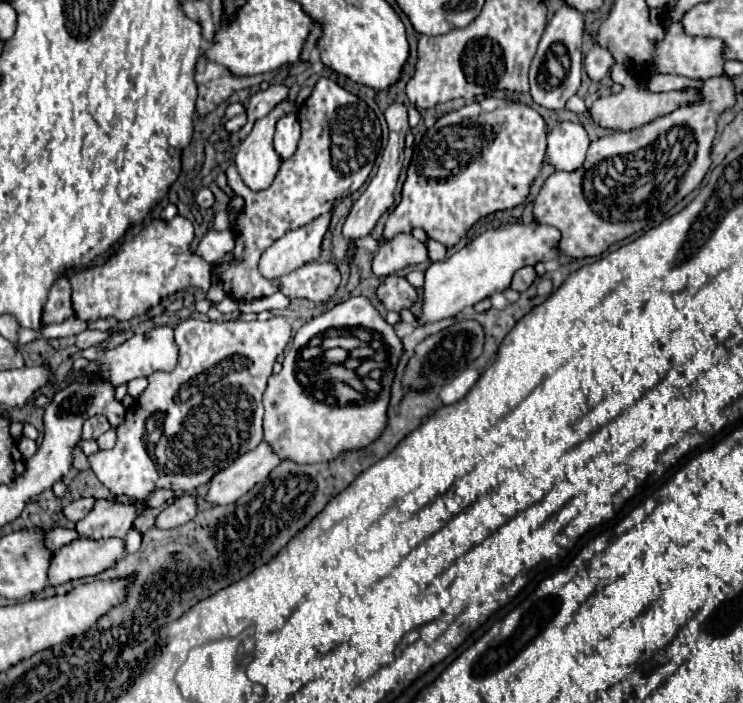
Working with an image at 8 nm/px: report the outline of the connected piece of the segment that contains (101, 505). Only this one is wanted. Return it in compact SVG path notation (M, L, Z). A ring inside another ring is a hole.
M100 500L94 504L88 516L76 524L74 530L80 538L122 538L132 528L136 514L142 510L144 508L132 504L124 506L112 500Z

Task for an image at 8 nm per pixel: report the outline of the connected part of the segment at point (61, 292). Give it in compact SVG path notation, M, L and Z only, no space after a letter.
M60 278L50 288L50 294L48 294L48 300L46 300L46 306L44 306L44 314L42 314L42 328L46 328L48 324L64 322L70 316L74 316L70 280L68 278Z

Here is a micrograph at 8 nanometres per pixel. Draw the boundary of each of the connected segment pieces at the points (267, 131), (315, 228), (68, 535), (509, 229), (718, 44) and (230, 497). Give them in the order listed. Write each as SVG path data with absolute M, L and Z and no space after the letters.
M290 100L280 102L268 116L254 124L252 132L238 146L234 164L244 184L250 186L252 190L268 188L280 170L282 162L272 146L272 136L278 118L284 116L286 112L296 112L296 104Z
M330 214L312 220L310 224L288 232L284 238L276 240L270 248L266 248L260 256L258 270L264 278L280 278L302 264L314 262L320 258L320 244L328 230Z
M56 526L56 528L52 528L50 532L44 534L44 548L46 548L46 550L58 550L58 548L70 544L70 542L76 540L76 538L78 538L78 536L74 536L74 530L72 530L72 528L66 530L66 528Z
M504 224L482 232L478 238L468 242L464 248L454 252L448 260L432 262L424 270L422 286L422 308L416 316L418 324L432 324L442 318L456 316L464 306L474 306L476 302L502 292L510 286L512 274L530 264L546 262L554 258L554 248L558 244L558 230L546 228L542 224Z
M674 22L668 26L668 32L664 40L658 42L656 54L654 54L654 64L648 64L646 76L652 72L662 72L662 74L680 74L688 78L714 78L722 76L722 66L724 66L724 56L722 56L722 40L706 40L706 38L696 38L696 36L686 36L682 32L682 24Z
M260 444L256 450L246 452L234 460L234 464L210 478L206 500L216 506L232 504L234 500L242 498L254 484L266 480L270 470L278 464L280 458L274 456L266 444Z

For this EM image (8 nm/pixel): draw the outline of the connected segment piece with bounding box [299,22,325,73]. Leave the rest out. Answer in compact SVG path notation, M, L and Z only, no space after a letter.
M316 22L313 24L311 31L304 43L299 61L300 64L310 63L314 73L322 72L325 67L320 60L318 48L316 48L316 44L320 36L322 36L322 26Z

